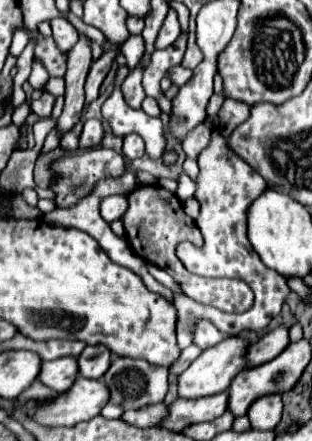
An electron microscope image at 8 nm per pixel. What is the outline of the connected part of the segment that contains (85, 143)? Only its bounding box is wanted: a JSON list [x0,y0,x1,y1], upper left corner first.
[80,119,104,149]

